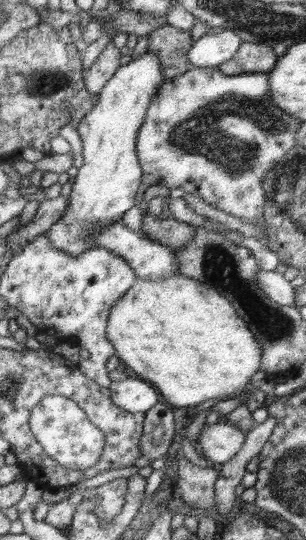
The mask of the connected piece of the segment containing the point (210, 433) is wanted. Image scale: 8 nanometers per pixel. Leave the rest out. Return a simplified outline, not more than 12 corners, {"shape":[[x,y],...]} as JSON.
{"shape":[[219,420],[200,429],[198,449],[223,465],[246,443],[238,427]]}

